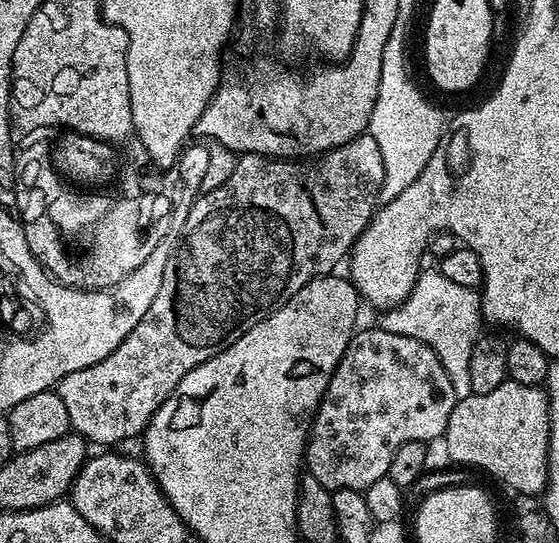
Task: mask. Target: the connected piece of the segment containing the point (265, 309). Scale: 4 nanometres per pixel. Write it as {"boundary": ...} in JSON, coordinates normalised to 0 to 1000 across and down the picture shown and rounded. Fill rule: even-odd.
{"boundary":[[[657,247],[635,252],[628,262],[614,269],[596,273],[592,278],[569,285],[565,291],[497,291],[494,287],[465,287],[454,280],[436,282],[426,293],[420,315],[406,335],[390,348],[379,348],[374,354],[361,354],[343,376],[338,378],[338,392],[327,409],[331,420],[324,427],[324,444],[304,462],[302,481],[292,497],[292,519],[284,525],[284,541],[277,541],[277,556],[270,556],[270,571],[249,586],[249,600],[213,630],[213,637],[184,667],[177,667],[161,678],[134,681],[120,689],[109,700],[106,709],[113,748],[120,748],[123,779],[132,790],[141,792],[143,801],[150,803],[154,812],[166,810],[174,821],[216,821],[222,810],[231,810],[236,803],[250,805],[267,781],[267,772],[277,762],[284,748],[313,718],[313,711],[327,696],[327,689],[342,689],[349,674],[385,659],[406,637],[420,632],[429,619],[442,615],[449,600],[470,593],[496,569],[501,560],[513,558],[524,543],[549,519],[556,519],[572,508],[587,508],[597,499],[603,484],[615,481],[631,460],[631,448],[649,431],[653,418],[667,405],[667,392],[678,381],[678,363],[682,344],[685,343],[685,289],[678,284],[678,269],[671,269],[671,254]]]}

